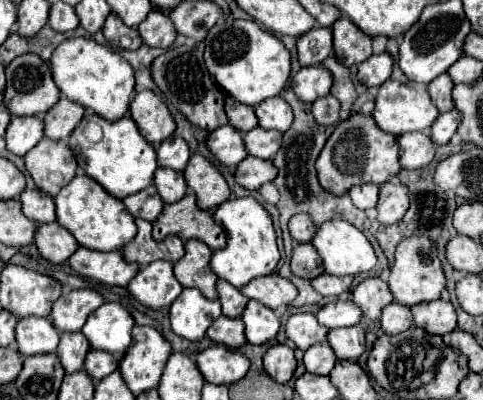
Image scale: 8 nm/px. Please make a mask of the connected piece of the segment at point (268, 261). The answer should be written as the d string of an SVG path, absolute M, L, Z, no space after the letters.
M230 198L214 212L214 220L226 228L228 246L216 250L210 268L222 278L228 280L232 286L242 288L250 280L258 276L272 274L280 260L280 252L276 246L276 230L272 226L272 218L266 208L254 198Z

